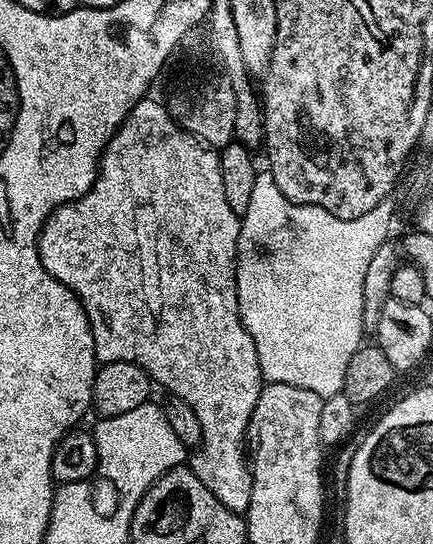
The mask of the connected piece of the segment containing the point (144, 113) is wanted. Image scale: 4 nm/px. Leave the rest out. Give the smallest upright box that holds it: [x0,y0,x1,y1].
[39,98,265,514]

